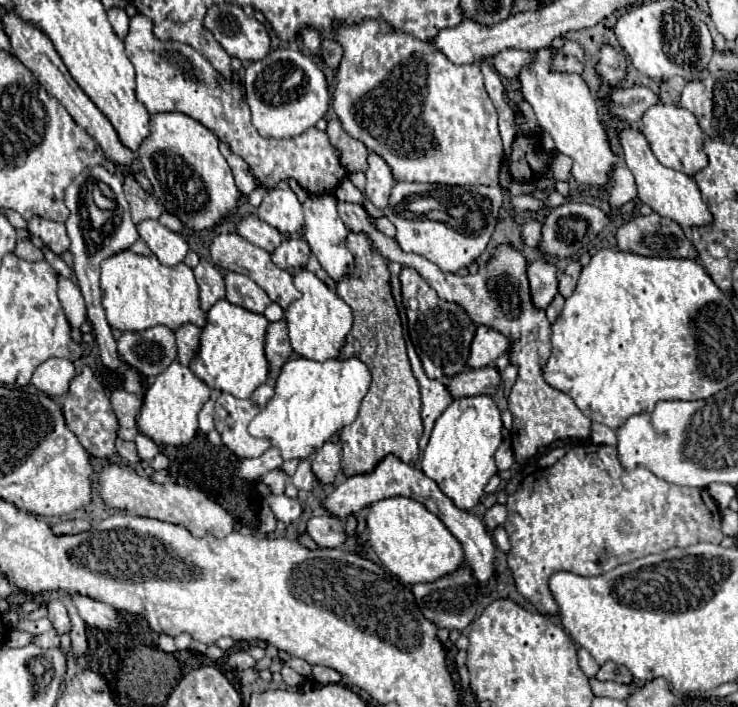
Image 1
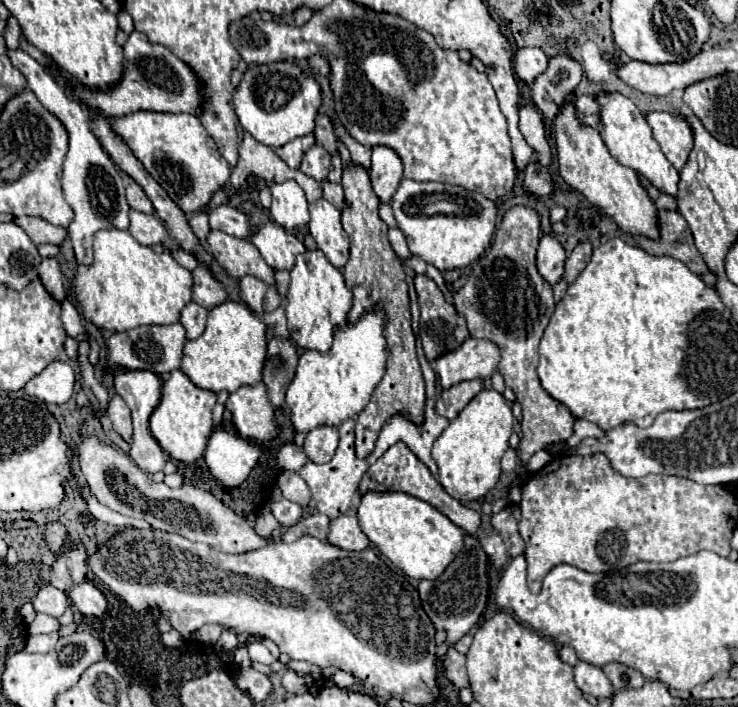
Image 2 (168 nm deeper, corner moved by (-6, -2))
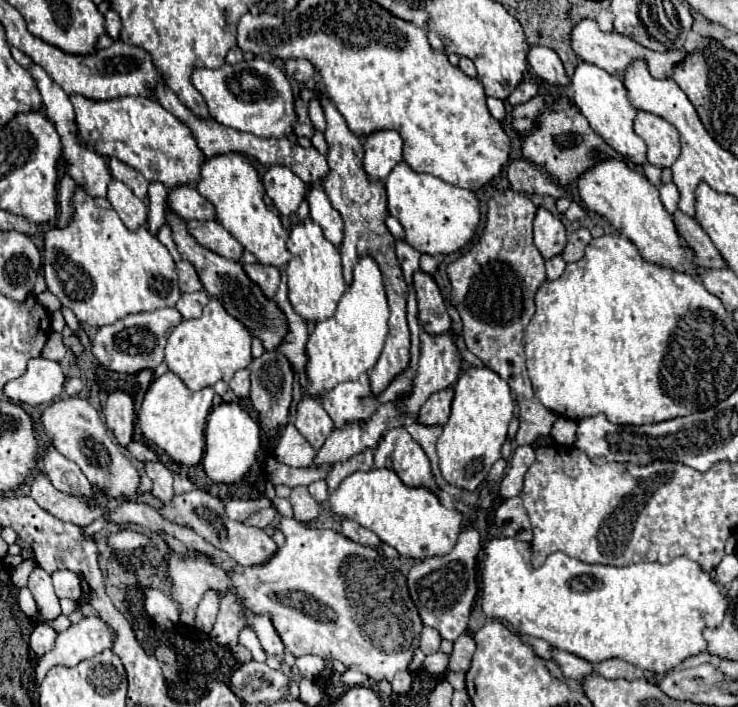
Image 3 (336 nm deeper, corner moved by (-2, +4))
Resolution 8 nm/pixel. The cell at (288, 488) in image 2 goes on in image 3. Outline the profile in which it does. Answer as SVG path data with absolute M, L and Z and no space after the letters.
M296 486L292 488L292 494L290 494L290 504L294 508L294 518L298 522L304 522L308 524L310 520L314 520L318 516L318 510L320 510L320 504L310 496L308 488L306 486Z

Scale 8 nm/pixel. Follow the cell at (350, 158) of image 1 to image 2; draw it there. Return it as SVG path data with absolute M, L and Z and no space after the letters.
M318 114L314 136L316 136L316 142L320 146L324 146L330 154L338 154L338 140L340 138L334 132L334 120L332 118L328 118L326 114Z

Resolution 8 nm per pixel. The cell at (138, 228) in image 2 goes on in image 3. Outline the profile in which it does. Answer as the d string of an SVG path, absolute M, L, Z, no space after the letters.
M112 178L108 184L106 198L130 230L136 230L138 226L146 226L148 208L144 206L144 202L140 198L136 198L132 194L132 190L126 184Z

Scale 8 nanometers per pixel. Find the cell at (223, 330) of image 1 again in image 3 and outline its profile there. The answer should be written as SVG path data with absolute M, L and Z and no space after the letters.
M210 298L200 318L182 320L174 328L166 344L164 364L190 390L202 390L206 386L214 386L218 380L230 382L236 370L248 368L248 364L252 362L250 344L252 336L248 334L248 330L240 322L236 322L236 318L232 318L216 298Z

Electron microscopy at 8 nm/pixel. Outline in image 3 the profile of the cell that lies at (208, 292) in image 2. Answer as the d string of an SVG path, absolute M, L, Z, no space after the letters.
M188 260L176 262L176 274L178 274L178 282L180 282L180 290L182 290L182 292L202 290L200 278L198 278L194 266L192 266Z

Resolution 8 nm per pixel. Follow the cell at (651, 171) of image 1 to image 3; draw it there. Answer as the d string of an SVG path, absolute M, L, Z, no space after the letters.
M582 62L576 66L572 74L572 98L578 110L588 118L590 126L620 154L628 156L632 164L644 164L646 162L646 146L640 136L634 134L632 122L636 116L636 108L628 102L622 78L618 74L608 74L604 68Z

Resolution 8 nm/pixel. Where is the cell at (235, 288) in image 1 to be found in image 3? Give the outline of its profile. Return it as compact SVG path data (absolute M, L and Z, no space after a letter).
M244 264L246 274L252 278L252 282L256 282L264 294L268 294L268 298L272 298L278 290L280 284L280 270L276 266L264 266L264 264Z

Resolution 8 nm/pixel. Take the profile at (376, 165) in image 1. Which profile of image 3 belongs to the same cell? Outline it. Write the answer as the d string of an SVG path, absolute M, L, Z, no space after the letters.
M376 130L364 142L364 170L372 180L384 180L402 160L402 138L396 130Z

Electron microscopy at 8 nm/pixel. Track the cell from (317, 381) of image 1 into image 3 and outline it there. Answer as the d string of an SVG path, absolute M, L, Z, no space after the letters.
M368 254L360 256L354 266L352 284L344 290L342 300L338 302L338 310L332 318L326 318L316 324L314 332L308 340L308 378L310 388L308 396L316 396L318 392L330 390L332 386L358 378L360 372L370 370L384 348L384 340L388 334L388 302L384 292L382 272L376 260Z

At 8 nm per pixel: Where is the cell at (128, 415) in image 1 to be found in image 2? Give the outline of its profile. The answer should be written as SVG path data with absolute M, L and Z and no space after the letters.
M116 394L108 402L108 416L110 416L110 422L112 422L114 432L120 434L124 438L124 442L132 444L132 418L130 418L130 408L122 400L122 396Z

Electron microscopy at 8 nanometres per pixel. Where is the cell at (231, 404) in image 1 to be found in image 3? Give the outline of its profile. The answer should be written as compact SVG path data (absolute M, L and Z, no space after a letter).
M242 368L234 374L234 378L230 380L230 388L234 390L236 396L248 398L248 394L250 394L250 372L248 372L248 368Z

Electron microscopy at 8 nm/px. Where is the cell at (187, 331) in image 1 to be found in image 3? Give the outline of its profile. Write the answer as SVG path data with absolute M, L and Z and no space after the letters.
M204 290L200 292L190 292L190 294L182 294L180 300L176 302L176 308L180 310L180 314L184 318L200 318L200 310L208 304L208 294Z

